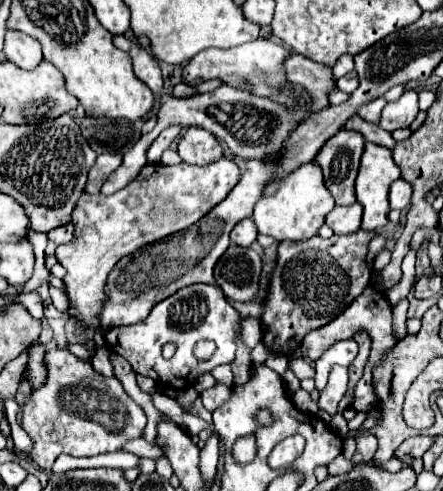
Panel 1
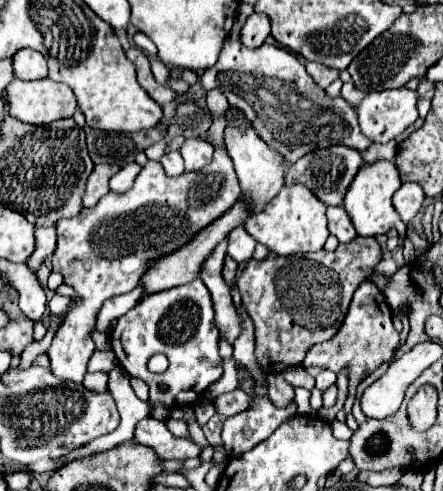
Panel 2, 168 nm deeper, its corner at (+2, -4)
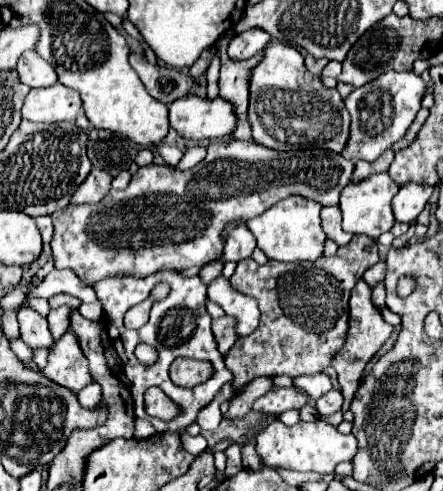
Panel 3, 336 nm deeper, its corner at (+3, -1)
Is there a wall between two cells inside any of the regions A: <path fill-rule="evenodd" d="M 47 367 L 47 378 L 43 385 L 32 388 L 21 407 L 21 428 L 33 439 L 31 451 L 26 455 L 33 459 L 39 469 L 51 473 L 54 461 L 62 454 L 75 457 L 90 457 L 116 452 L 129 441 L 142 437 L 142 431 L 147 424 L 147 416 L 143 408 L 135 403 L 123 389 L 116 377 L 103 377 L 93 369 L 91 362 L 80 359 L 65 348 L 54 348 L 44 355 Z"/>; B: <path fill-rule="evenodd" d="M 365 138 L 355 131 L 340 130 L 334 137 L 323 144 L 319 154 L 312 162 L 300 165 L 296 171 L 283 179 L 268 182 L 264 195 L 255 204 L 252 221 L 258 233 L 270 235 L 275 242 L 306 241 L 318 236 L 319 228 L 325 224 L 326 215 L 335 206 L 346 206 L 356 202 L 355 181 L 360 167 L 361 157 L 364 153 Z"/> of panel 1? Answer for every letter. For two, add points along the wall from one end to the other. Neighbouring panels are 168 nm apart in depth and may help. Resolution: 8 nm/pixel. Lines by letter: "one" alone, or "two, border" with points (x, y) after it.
A: one
B: two, border (313, 161), (319, 167), (323, 182), (330, 192), (335, 205)

